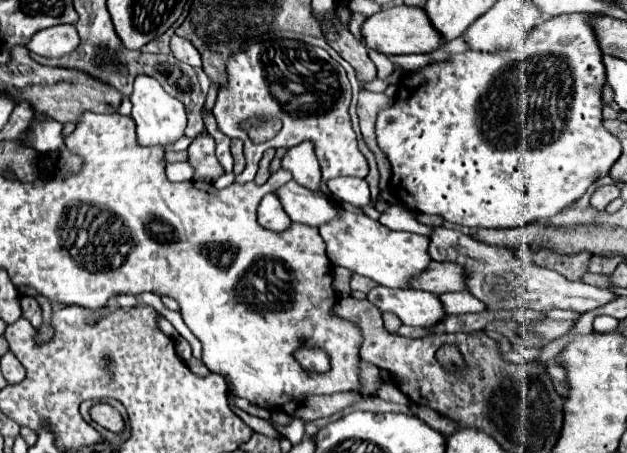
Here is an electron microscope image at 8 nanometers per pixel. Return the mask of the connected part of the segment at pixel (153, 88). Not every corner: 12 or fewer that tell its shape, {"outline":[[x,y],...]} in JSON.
{"outline":[[149,75],[129,95],[141,145],[183,137],[183,103]]}

